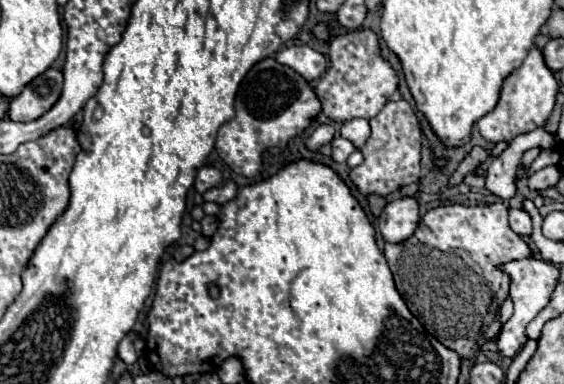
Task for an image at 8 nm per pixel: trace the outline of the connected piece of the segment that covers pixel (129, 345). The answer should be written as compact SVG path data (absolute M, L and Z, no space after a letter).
M129 333L129 335L119 343L119 349L117 349L119 359L125 361L127 365L133 365L133 363L137 361L137 353L135 353L135 349L133 349L133 339L135 339L135 335Z

